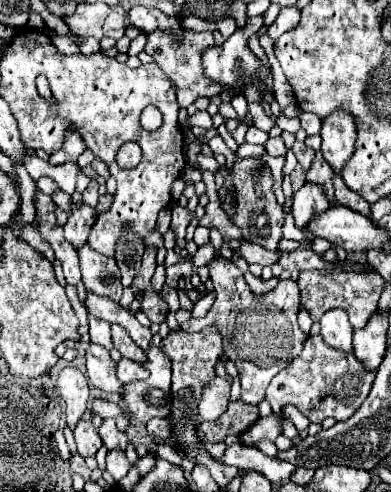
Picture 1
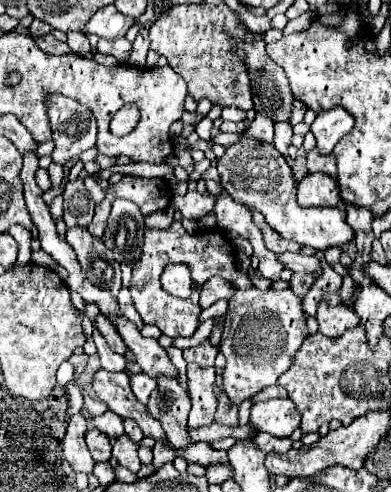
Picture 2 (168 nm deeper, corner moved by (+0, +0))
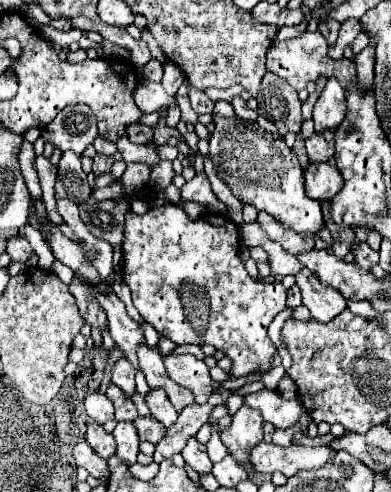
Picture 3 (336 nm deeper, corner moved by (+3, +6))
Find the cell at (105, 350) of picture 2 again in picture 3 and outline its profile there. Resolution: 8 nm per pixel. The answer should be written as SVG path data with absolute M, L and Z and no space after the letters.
M121 357L121 359L117 359L113 363L113 367L111 367L111 381L117 387L121 387L125 395L131 395L135 391L135 379L133 377L135 377L135 369L125 357Z

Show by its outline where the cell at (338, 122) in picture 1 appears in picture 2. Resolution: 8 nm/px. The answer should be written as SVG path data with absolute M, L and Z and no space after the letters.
M342 107L328 109L320 113L314 123L310 125L310 131L316 137L316 147L320 153L332 153L334 145L354 127L354 117L344 111Z

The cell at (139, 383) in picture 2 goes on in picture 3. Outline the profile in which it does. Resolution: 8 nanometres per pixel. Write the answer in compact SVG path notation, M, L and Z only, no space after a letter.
M151 389L147 395L145 395L145 403L151 411L151 415L163 423L165 427L169 427L171 423L177 421L177 411L173 409L169 397L165 397L165 393L161 393L161 389Z

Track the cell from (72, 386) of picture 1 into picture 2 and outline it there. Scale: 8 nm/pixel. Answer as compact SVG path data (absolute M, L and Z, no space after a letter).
M80 413L72 415L70 423L68 423L68 433L64 437L64 455L74 471L82 471L82 473L90 475L94 469L94 459L84 441L86 431L88 431L86 419Z

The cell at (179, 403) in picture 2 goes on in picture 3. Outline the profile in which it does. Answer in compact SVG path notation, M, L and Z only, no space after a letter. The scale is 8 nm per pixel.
M189 437L189 439L187 439L187 445L185 445L185 449L181 451L181 455L183 455L185 463L187 463L189 467L193 467L197 473L209 473L211 467L213 467L211 459L207 457L205 445L201 445L201 443L197 441L197 437Z

